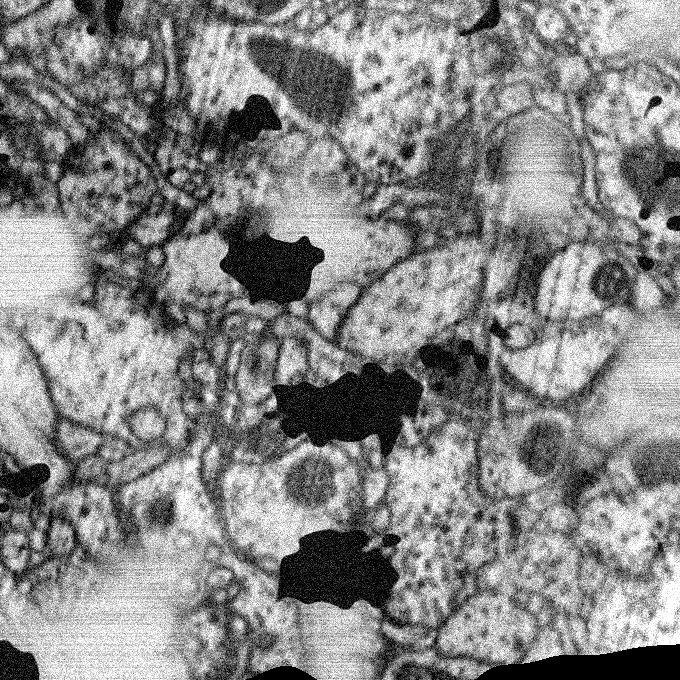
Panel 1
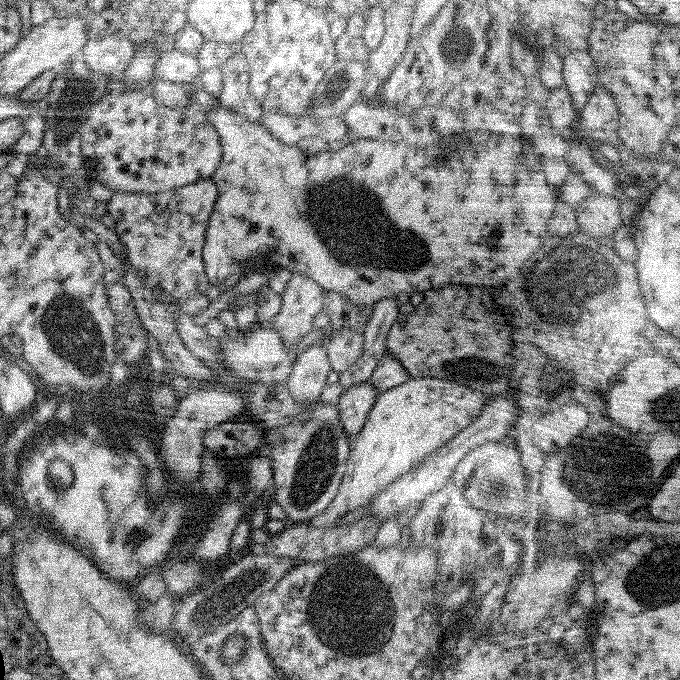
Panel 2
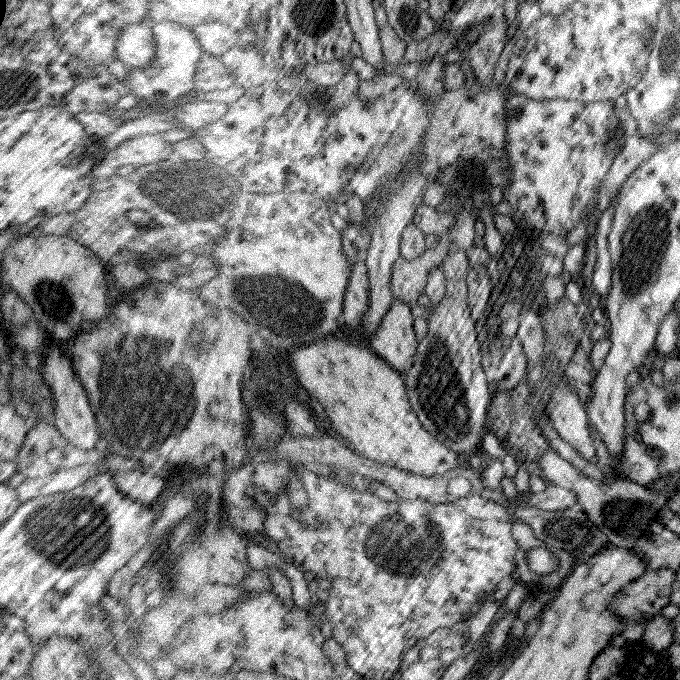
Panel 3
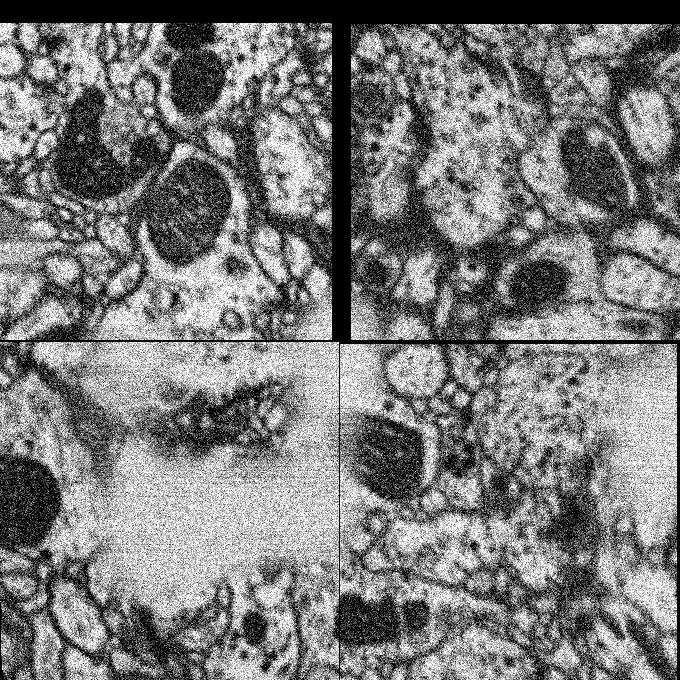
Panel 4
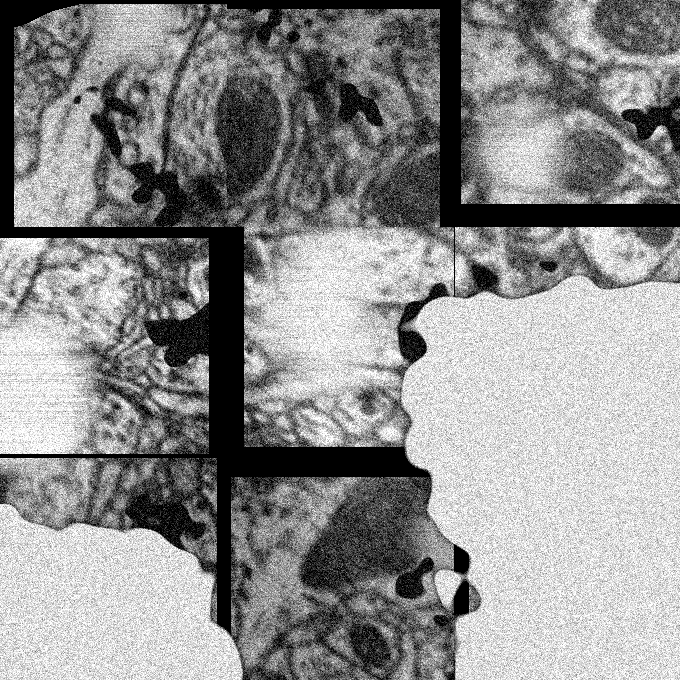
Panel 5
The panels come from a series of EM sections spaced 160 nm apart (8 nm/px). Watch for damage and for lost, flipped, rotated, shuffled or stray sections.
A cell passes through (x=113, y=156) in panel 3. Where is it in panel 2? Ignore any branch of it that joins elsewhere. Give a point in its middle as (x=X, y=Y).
(x=600, y=216)

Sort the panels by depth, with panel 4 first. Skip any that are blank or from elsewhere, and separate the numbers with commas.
4, 1, 5, 2, 3

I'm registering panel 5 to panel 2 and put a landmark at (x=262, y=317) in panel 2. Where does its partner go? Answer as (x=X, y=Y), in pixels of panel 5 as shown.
(x=264, y=412)

